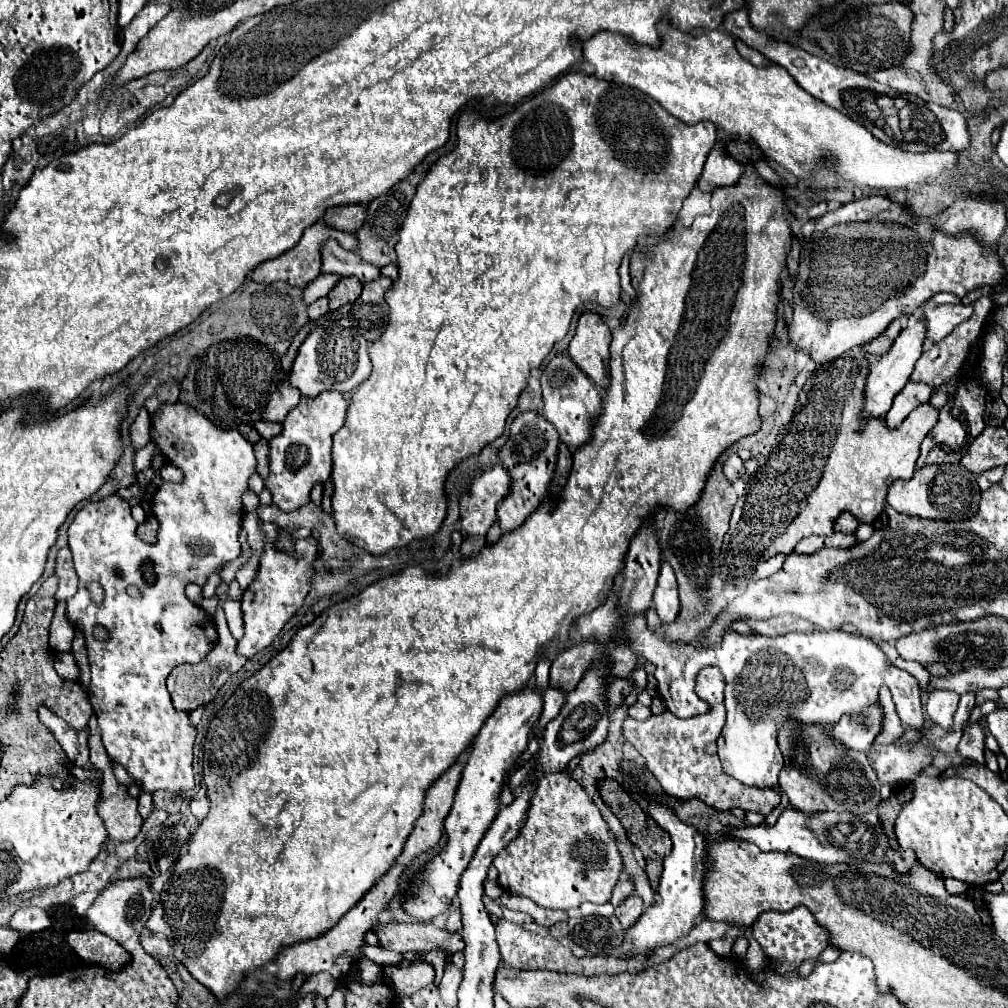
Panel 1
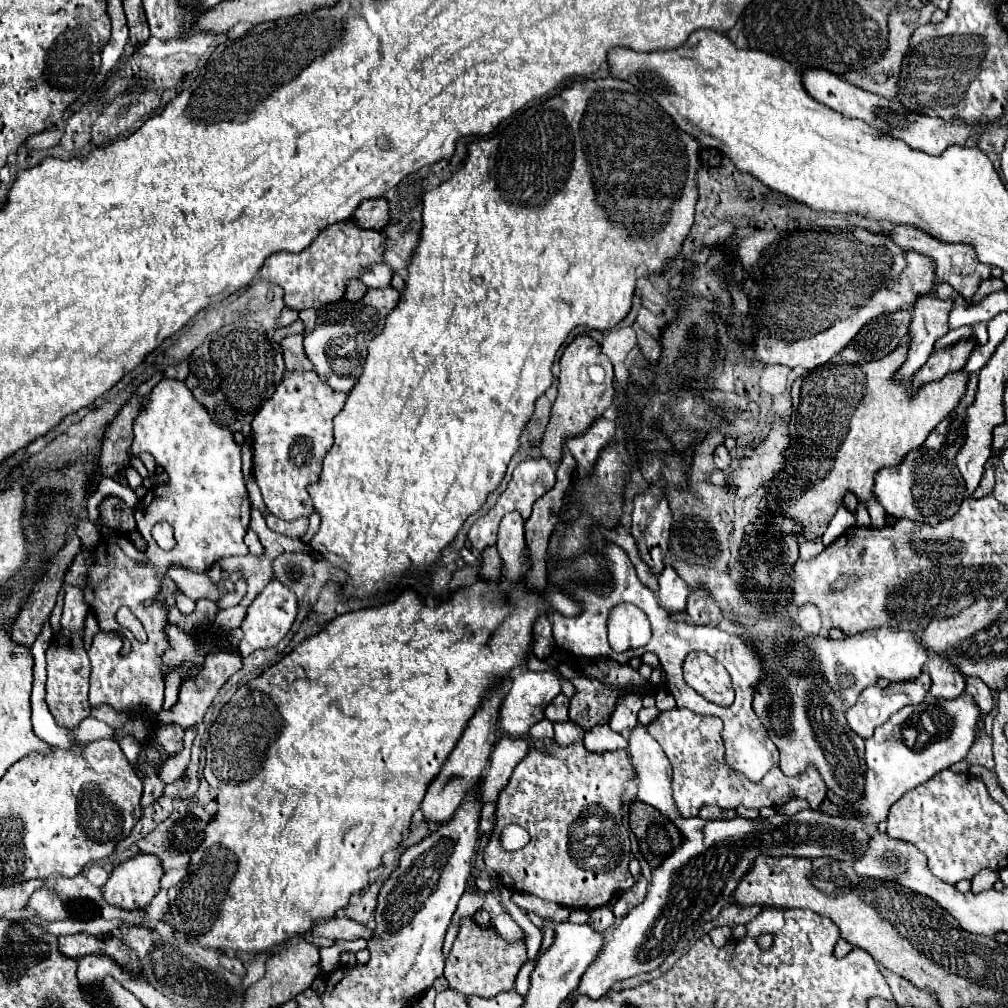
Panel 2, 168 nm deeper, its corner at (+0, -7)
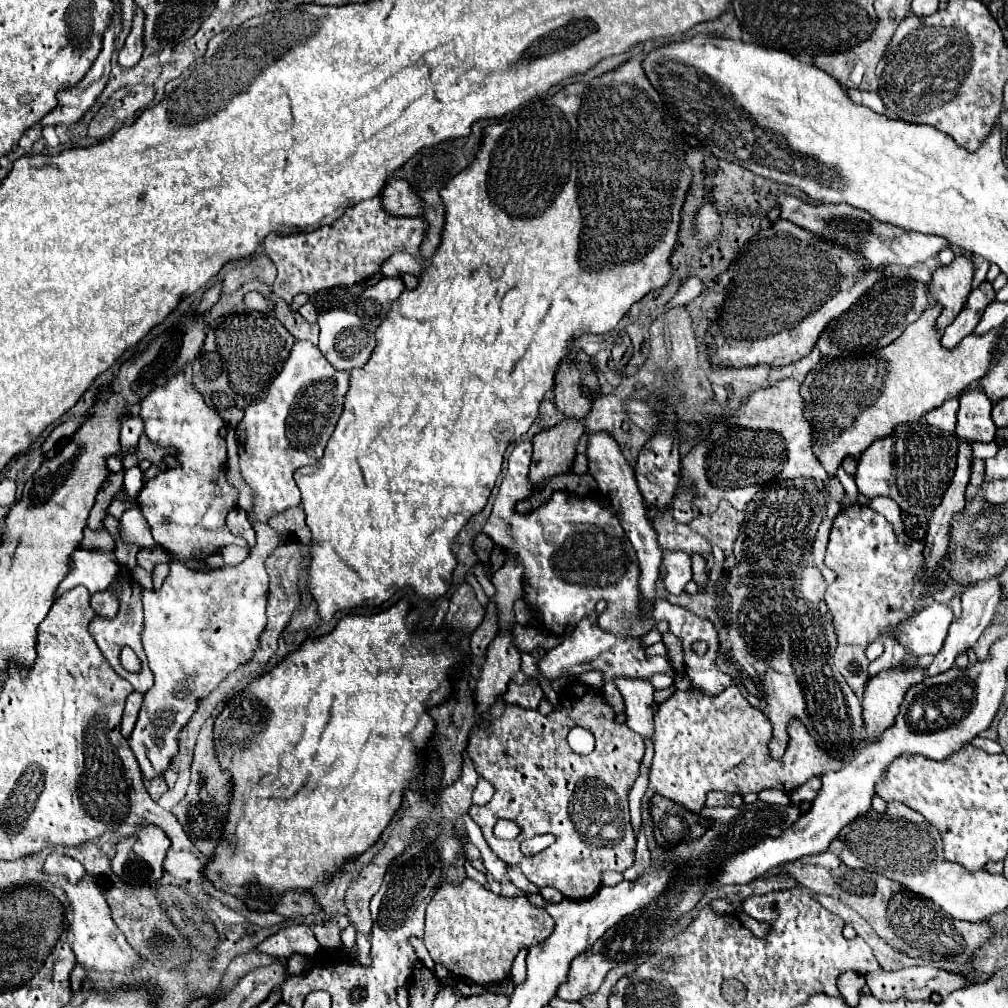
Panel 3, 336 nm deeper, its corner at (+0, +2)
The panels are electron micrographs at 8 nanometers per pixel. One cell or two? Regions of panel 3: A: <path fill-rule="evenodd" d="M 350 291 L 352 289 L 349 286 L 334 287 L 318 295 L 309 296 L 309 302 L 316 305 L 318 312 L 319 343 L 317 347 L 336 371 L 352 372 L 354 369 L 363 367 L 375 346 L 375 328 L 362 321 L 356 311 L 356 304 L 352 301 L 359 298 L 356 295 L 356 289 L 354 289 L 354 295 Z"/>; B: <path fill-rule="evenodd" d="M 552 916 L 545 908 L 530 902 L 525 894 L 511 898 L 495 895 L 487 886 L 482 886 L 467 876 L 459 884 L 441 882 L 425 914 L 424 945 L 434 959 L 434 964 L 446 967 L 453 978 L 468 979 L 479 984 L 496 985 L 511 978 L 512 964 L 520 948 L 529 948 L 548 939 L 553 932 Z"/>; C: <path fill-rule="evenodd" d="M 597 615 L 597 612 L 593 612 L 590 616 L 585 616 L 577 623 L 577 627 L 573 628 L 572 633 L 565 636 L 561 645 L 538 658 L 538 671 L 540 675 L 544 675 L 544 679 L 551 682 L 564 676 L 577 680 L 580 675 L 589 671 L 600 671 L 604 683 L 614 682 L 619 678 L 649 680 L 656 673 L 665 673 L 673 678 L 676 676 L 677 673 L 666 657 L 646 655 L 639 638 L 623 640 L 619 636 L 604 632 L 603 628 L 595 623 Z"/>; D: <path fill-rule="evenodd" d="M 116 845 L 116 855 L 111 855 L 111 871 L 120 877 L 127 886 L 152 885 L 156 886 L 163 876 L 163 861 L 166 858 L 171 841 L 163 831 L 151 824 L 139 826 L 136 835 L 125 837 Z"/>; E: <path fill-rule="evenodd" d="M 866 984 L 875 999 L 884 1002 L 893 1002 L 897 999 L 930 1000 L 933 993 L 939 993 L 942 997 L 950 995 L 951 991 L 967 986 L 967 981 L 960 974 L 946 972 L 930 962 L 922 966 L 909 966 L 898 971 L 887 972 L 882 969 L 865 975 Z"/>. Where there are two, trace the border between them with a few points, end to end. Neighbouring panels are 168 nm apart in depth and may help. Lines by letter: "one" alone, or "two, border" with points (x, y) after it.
A: one
B: one
C: one
D: one
E: one

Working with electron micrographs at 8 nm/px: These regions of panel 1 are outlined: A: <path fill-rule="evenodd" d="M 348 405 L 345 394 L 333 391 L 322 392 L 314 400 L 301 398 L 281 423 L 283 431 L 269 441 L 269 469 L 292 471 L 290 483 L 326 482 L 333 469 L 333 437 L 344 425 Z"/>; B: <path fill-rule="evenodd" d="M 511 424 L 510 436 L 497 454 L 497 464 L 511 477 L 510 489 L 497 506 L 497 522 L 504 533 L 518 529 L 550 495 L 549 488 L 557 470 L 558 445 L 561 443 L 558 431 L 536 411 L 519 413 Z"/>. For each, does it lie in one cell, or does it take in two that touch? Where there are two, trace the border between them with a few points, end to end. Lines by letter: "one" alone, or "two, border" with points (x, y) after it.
A: one
B: one

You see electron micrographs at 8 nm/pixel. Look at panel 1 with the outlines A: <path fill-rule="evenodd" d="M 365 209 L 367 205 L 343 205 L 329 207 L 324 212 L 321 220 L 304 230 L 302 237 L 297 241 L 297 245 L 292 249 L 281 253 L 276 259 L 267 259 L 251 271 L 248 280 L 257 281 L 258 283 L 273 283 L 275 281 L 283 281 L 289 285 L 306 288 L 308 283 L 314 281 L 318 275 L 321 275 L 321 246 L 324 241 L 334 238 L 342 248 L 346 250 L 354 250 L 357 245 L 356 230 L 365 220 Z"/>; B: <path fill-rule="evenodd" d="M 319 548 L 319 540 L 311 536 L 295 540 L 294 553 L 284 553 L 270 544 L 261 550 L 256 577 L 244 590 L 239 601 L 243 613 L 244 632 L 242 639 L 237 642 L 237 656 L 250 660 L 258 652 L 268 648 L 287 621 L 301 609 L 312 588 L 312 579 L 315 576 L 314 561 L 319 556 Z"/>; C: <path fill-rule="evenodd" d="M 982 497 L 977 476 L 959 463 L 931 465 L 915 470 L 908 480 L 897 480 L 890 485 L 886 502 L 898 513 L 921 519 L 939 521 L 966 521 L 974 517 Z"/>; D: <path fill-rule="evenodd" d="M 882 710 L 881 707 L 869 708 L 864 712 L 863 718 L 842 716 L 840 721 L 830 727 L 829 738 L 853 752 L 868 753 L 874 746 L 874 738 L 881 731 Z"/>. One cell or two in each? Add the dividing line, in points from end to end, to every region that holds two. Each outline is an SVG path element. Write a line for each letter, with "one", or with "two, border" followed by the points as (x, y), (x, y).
A: two, border (321, 220), (331, 228), (354, 234)
B: one
C: one
D: one

